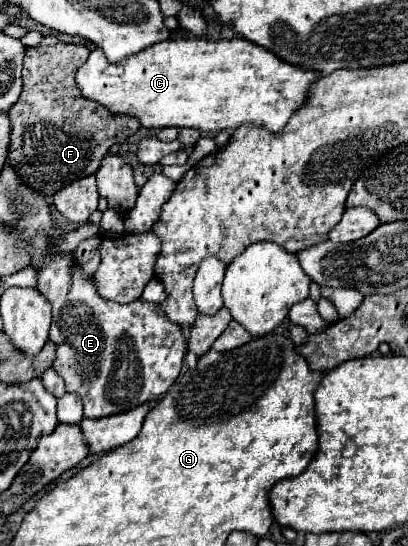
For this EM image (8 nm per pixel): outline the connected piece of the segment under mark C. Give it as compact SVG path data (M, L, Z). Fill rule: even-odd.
M241 36L231 40L167 40L123 64L107 62L103 50L95 46L89 60L77 70L81 94L97 100L113 114L131 114L147 128L187 126L203 132L251 124L279 134L293 112L307 102L305 96L317 78L317 72L283 64Z

